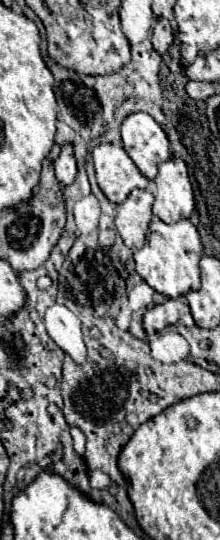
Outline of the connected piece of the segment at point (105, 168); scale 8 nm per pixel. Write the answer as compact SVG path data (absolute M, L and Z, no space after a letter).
M99 144L93 148L91 156L97 172L97 184L109 202L121 204L131 190L149 186L149 180L137 170L121 146Z

